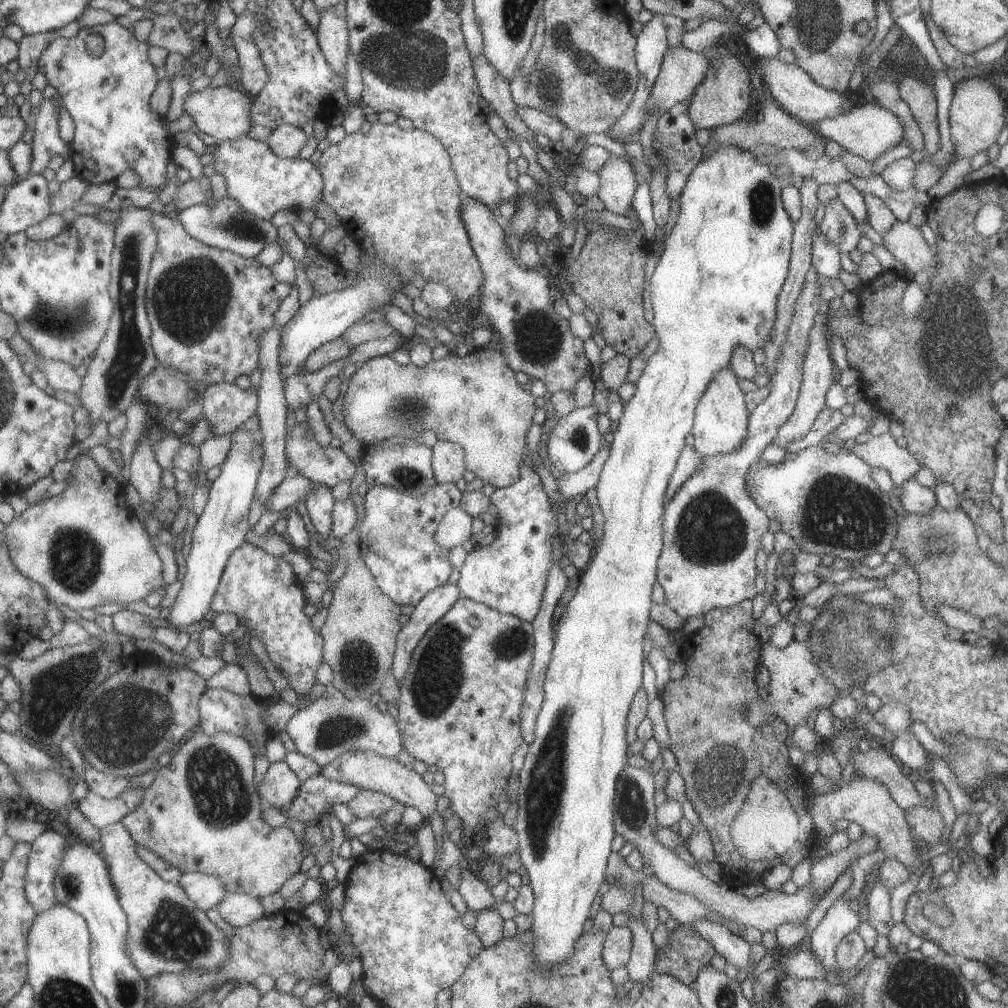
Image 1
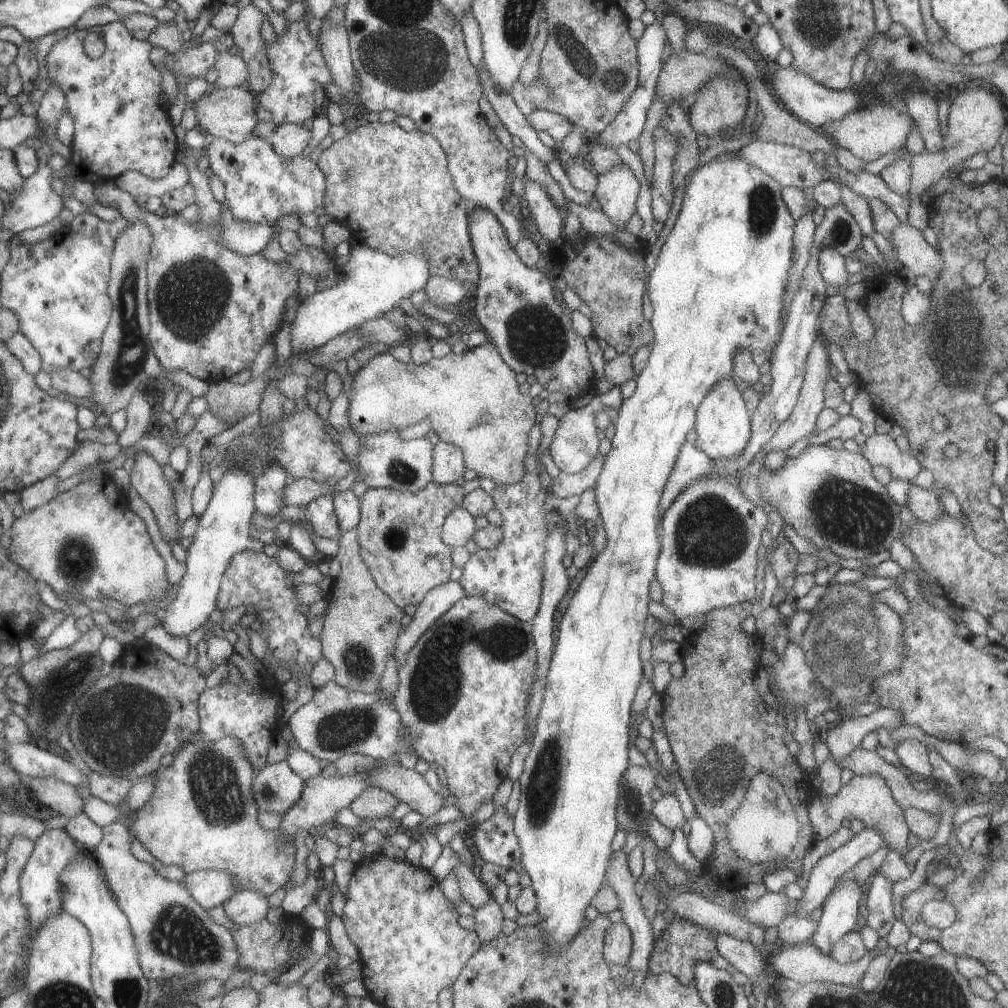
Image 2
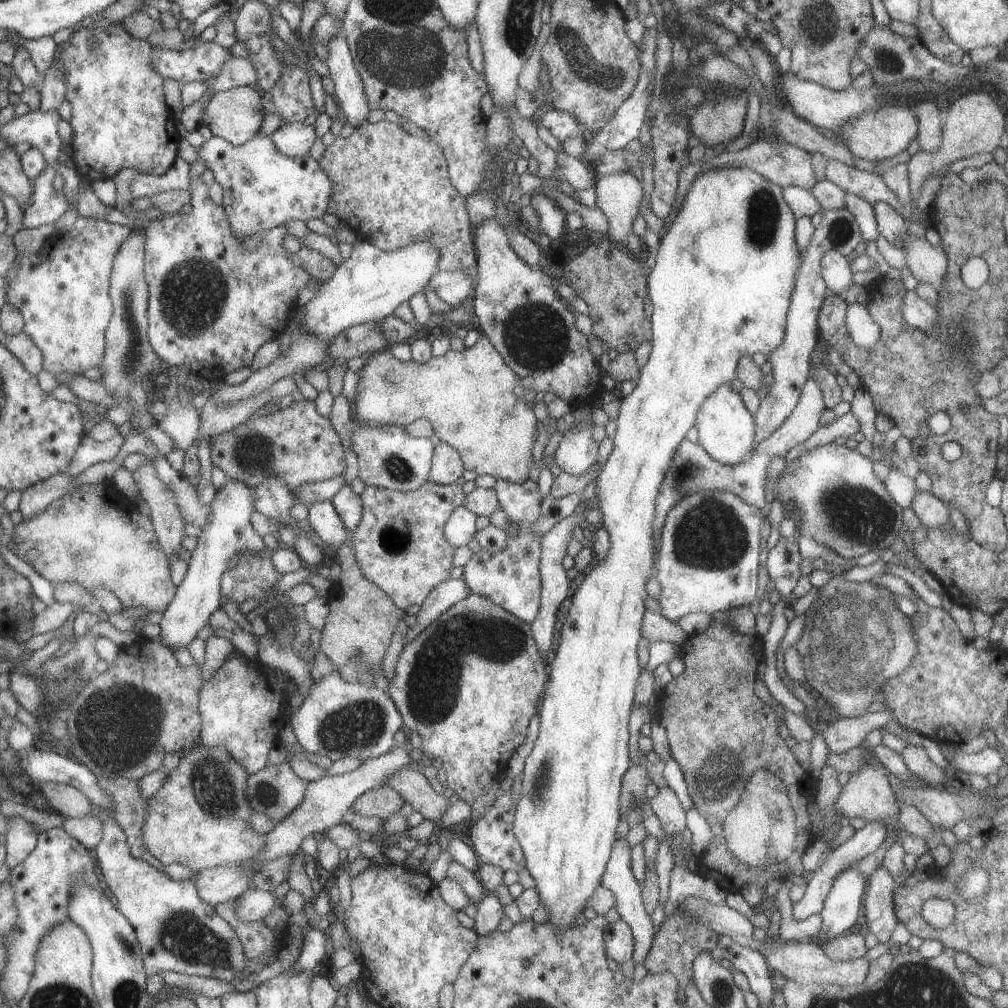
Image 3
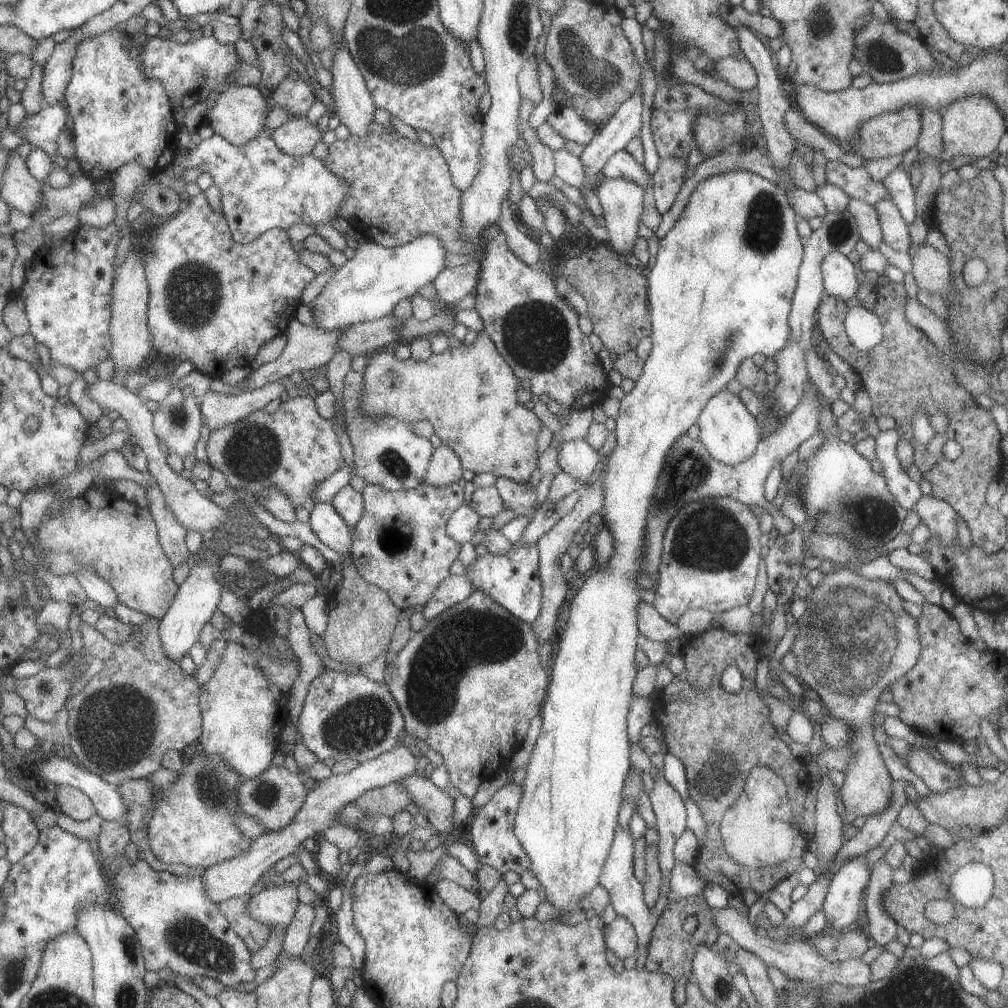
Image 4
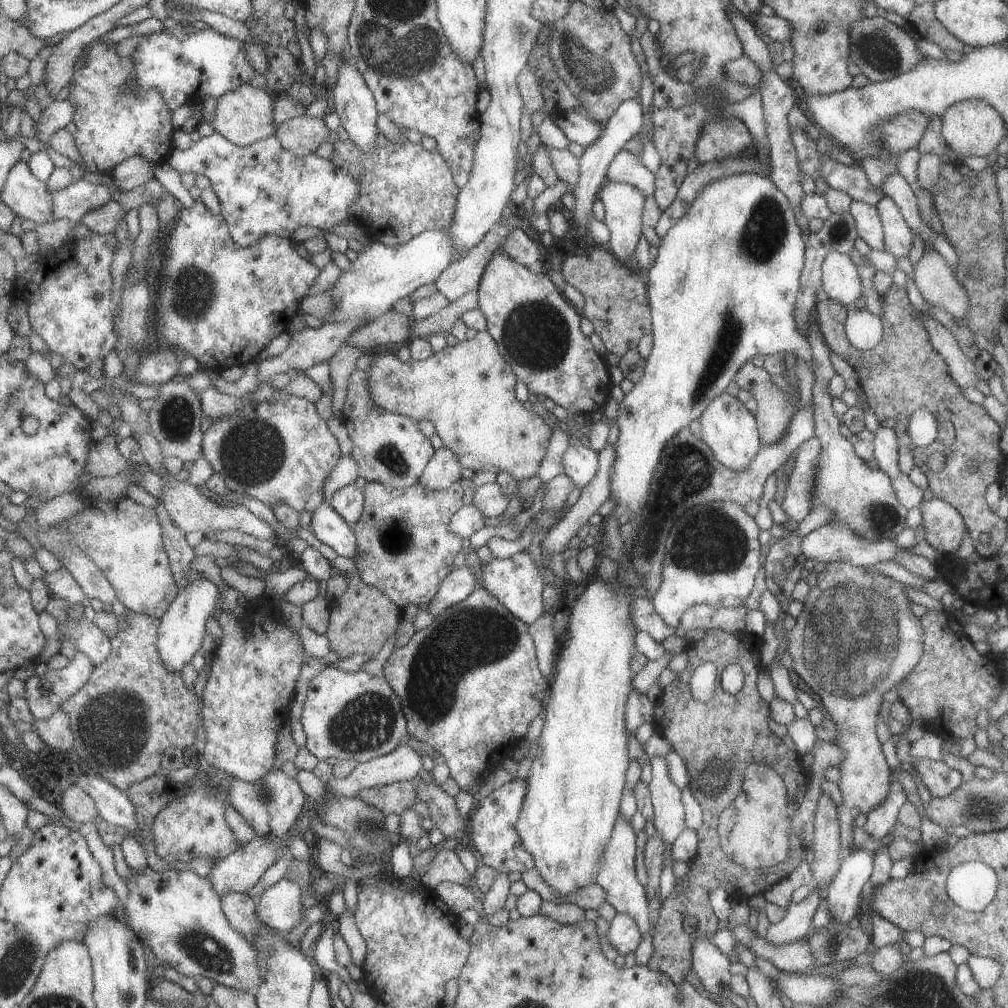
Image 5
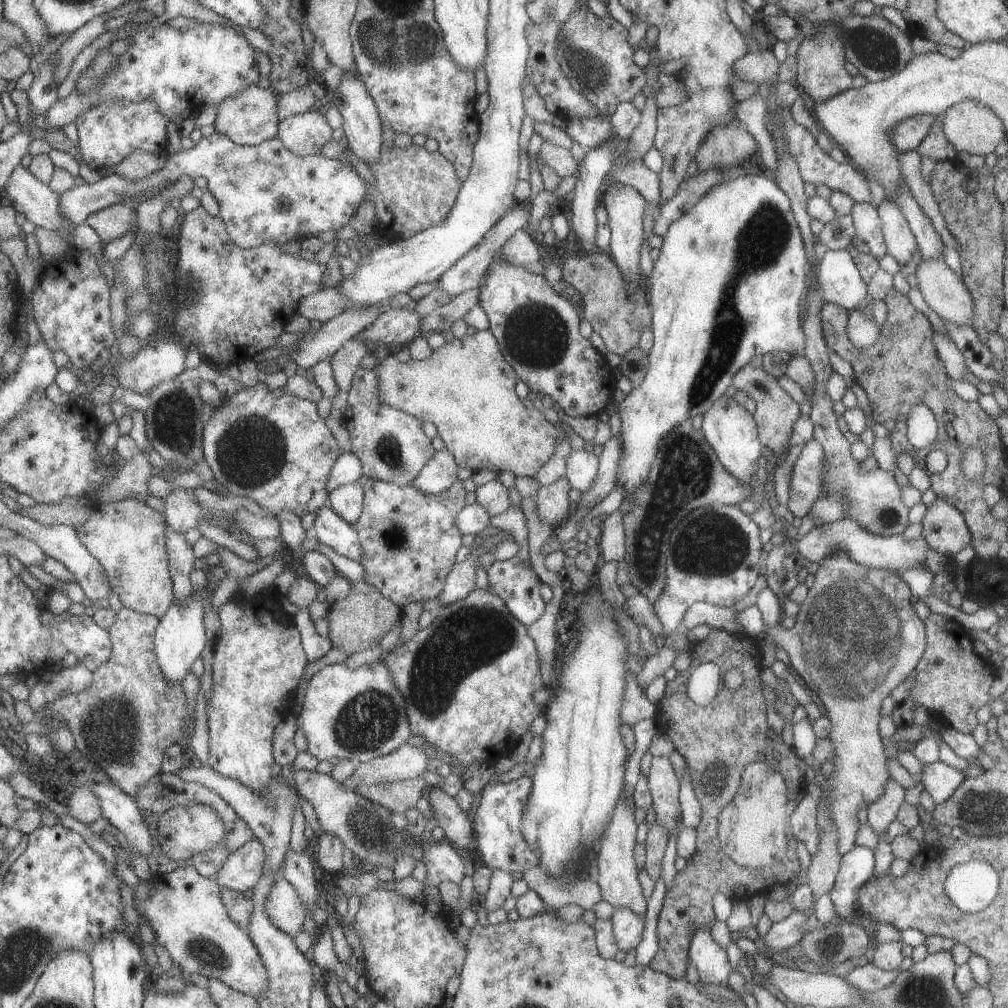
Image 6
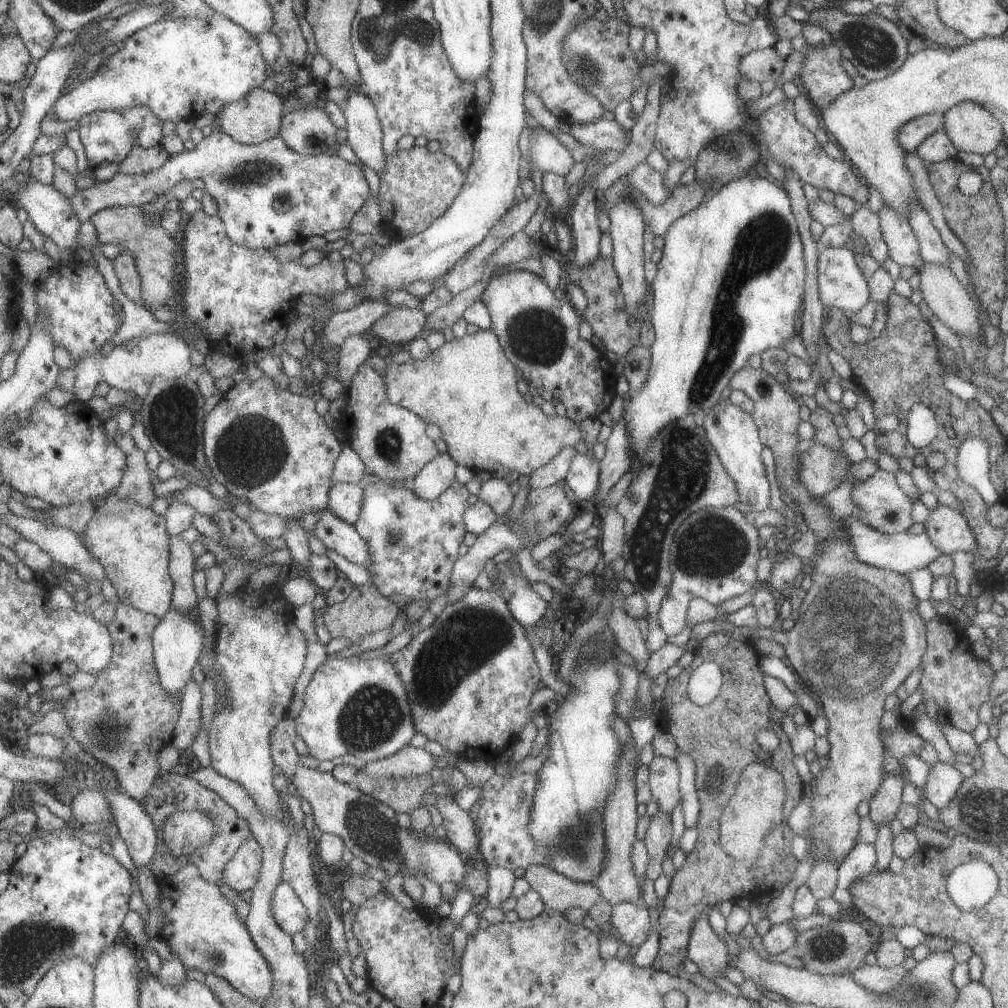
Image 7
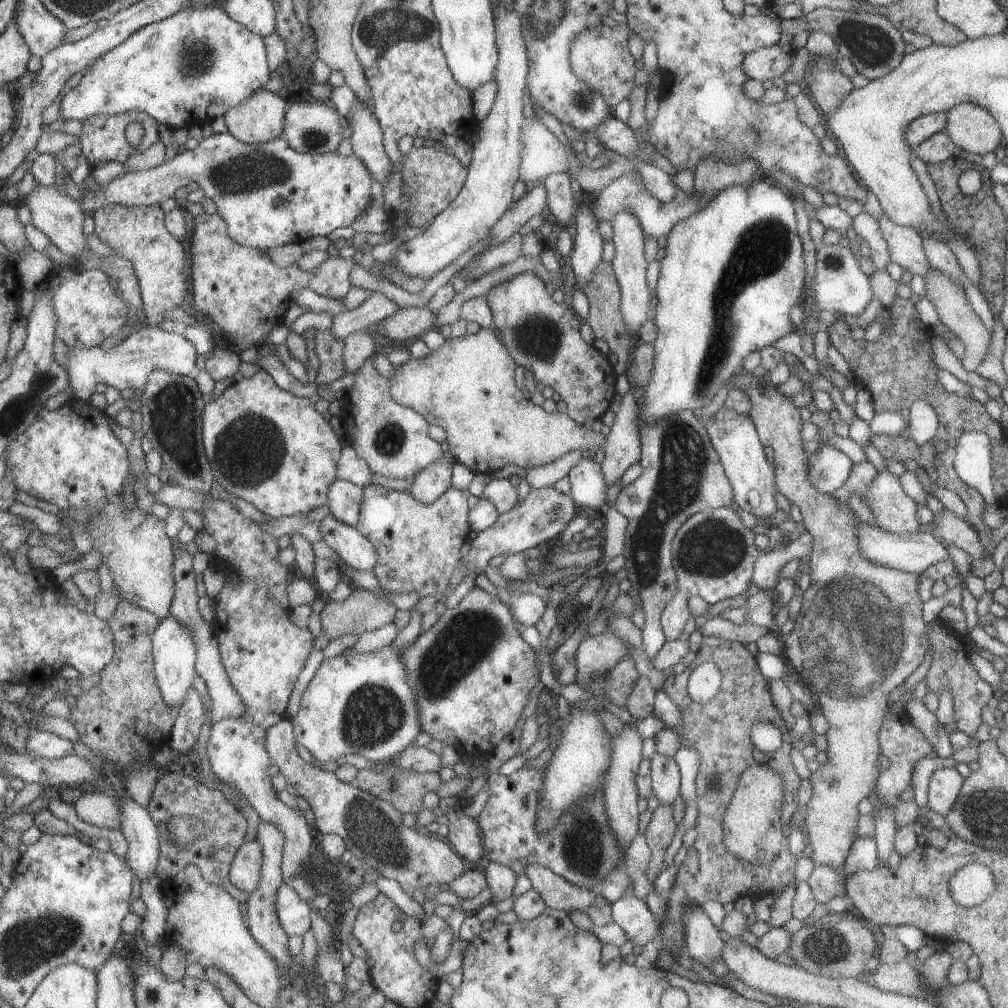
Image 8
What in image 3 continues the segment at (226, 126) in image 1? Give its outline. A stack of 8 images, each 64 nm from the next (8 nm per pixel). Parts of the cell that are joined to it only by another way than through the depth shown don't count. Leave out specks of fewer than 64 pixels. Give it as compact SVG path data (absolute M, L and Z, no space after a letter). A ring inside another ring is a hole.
M240 86L222 91L211 98L203 124L210 128L214 136L224 137L232 144L246 144L261 133L262 124L265 123L263 94L257 86Z

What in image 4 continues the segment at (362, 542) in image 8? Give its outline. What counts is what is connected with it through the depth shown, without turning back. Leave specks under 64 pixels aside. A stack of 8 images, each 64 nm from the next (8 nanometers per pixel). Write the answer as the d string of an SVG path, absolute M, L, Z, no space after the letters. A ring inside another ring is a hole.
M318 502L316 506L310 508L310 511L309 524L319 538L333 550L350 555L355 544L354 530L333 504Z

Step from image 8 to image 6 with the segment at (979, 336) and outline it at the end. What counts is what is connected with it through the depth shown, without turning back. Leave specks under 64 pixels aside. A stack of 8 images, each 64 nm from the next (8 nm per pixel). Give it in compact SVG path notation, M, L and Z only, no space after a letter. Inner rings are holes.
M942 258L922 261L917 267L917 290L924 297L924 301L944 323L954 324L958 327L972 327L974 304L965 283L953 270L945 264Z

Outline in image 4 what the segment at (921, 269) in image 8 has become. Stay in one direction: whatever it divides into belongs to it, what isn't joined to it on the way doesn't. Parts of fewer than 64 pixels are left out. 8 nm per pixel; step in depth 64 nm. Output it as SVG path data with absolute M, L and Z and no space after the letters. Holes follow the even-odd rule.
M891 198L884 199L880 203L876 203L875 207L882 229L883 241L892 247L892 251L908 251L910 248L910 230L894 201Z

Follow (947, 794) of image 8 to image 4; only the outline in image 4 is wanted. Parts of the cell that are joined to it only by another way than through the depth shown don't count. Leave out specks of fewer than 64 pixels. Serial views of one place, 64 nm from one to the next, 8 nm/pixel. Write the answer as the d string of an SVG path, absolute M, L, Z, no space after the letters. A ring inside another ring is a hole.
M925 751L908 752L908 768L919 776L930 792L944 793L962 784L962 777L955 766L929 756Z

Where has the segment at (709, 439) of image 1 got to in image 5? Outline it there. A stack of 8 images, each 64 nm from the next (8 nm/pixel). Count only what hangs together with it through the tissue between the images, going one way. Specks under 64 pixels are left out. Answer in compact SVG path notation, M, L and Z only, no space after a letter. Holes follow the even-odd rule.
M726 391L717 397L700 416L701 440L711 449L714 459L733 472L746 469L758 455L762 444L759 440L754 416Z

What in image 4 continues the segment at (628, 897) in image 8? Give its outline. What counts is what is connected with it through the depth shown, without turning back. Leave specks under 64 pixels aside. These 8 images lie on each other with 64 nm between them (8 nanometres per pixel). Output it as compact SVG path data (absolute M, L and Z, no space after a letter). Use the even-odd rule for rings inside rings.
M617 915L612 924L603 926L604 944L618 959L635 956L639 943L632 924L622 916Z

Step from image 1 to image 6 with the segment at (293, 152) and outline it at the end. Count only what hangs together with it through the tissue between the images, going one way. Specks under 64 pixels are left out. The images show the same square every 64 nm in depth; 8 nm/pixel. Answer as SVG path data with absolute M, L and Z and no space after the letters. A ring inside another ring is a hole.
M318 106L286 118L281 122L279 138L298 155L320 155L324 146L334 138L334 128L324 113L324 109Z

